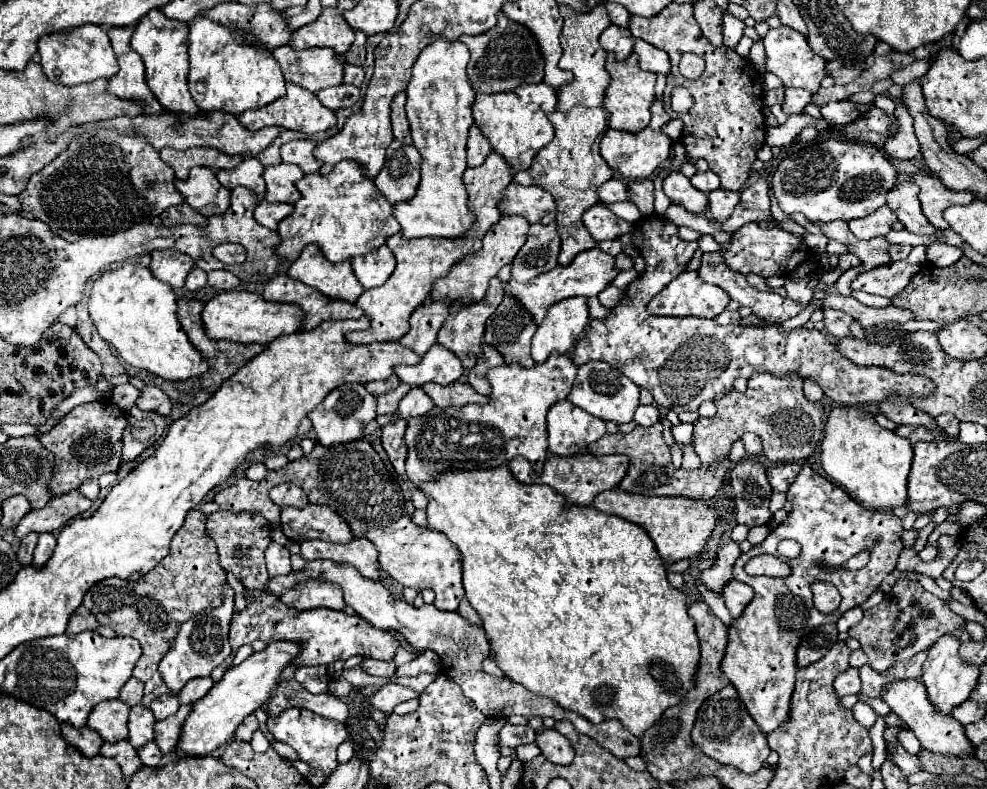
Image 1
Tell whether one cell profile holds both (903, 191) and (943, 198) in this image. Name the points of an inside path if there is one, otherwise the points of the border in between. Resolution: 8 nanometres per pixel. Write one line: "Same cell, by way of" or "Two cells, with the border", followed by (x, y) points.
Two cells, with the border (911, 175), (913, 181), (919, 186), (918, 198), (925, 217), (933, 227), (941, 230)

